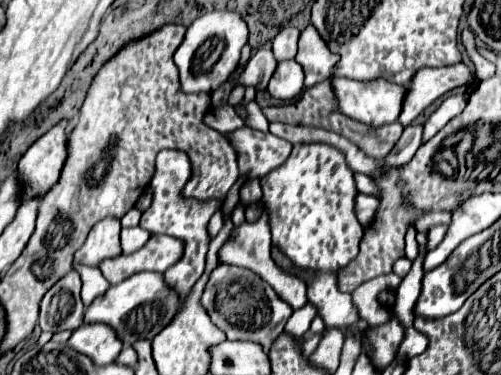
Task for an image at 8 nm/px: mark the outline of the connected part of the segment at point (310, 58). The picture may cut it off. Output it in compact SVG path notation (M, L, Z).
M309 24L299 36L299 52L295 60L303 66L305 88L311 88L313 84L327 80L333 74L333 66L337 64L339 56L327 48L317 28Z

